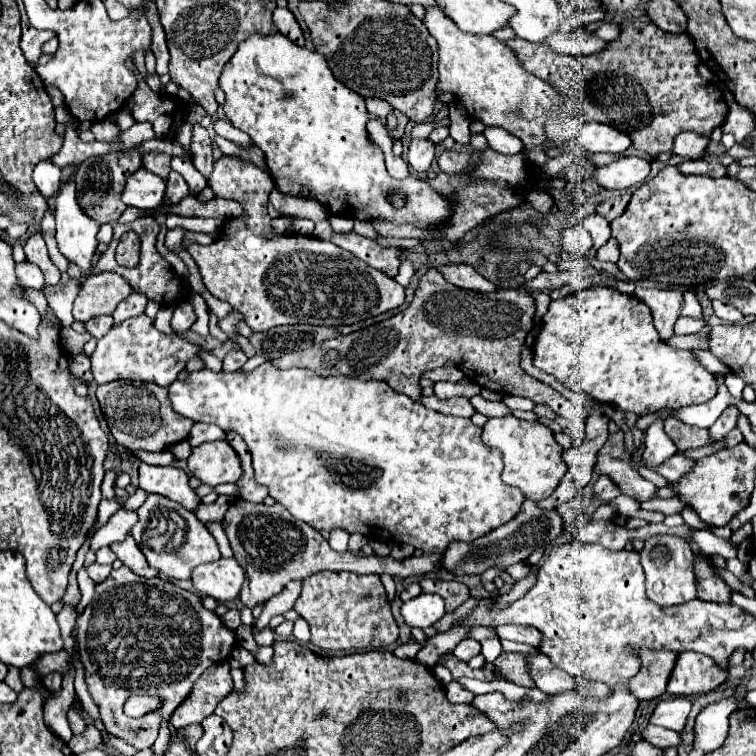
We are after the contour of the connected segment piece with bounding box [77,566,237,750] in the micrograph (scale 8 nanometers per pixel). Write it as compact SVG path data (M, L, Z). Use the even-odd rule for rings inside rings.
M121 566L119 570L111 570L109 578L95 588L95 600L89 602L81 618L77 620L79 630L79 646L81 646L81 662L87 670L95 670L87 674L89 692L99 706L103 716L103 726L109 734L123 738L137 750L153 746L157 740L157 730L161 718L169 718L173 710L181 704L181 700L191 692L195 680L215 662L227 660L235 646L235 632L229 630L219 616L211 610L205 610L199 596L191 594L163 578L141 578L133 574L129 568ZM131 694L157 694L163 696L163 710L151 712L143 718L127 718L123 712L123 702Z

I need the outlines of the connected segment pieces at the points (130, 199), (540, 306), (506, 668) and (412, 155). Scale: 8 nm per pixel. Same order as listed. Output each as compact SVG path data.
M139 168L131 178L127 178L127 186L123 190L125 206L135 206L139 210L155 210L161 206L165 194L165 180L151 174L145 168Z
M539 292L539 294L531 294L531 296L533 296L533 300L535 300L536 304L536 312L533 317L534 326L536 326L538 320L547 312L547 306L549 306L551 298L549 298L547 292Z
M501 654L495 660L495 666L497 666L497 672L501 674L501 678L505 678L517 686L525 686L525 688L535 686L529 672L527 672L525 658L521 654Z
M413 138L409 144L409 164L413 172L427 172L435 158L435 144L429 138Z

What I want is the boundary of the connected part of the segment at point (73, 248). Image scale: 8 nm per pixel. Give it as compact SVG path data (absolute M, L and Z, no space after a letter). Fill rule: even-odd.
M73 180L67 182L61 188L61 194L57 198L57 212L55 212L55 222L57 222L57 246L59 252L83 274L89 274L91 270L91 260L97 248L97 232L99 224L95 220L87 218L83 210L79 210L79 204L75 200L75 184Z

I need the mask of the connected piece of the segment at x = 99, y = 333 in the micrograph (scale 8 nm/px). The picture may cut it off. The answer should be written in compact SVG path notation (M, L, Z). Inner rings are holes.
M97 316L97 318L91 318L85 322L85 330L93 336L93 338L103 338L113 326L113 318L111 316Z

